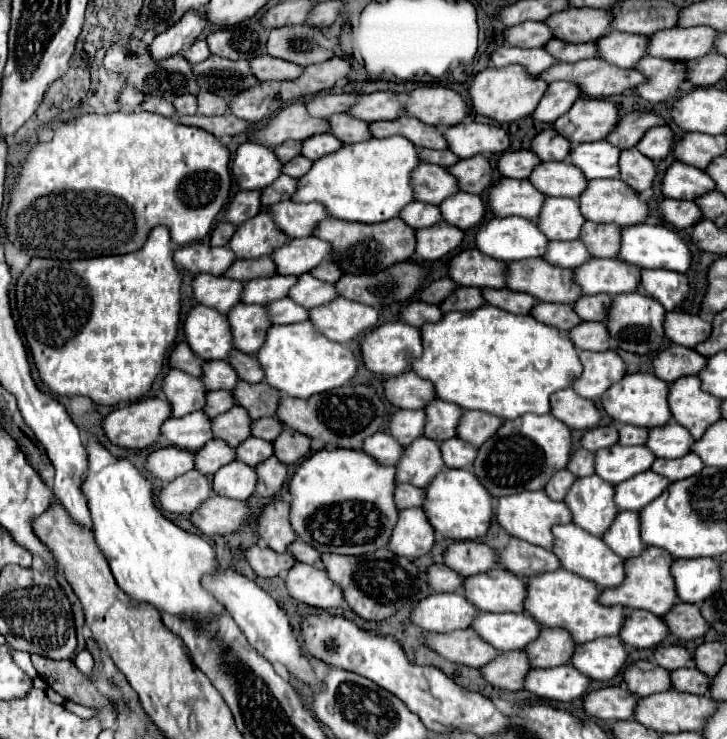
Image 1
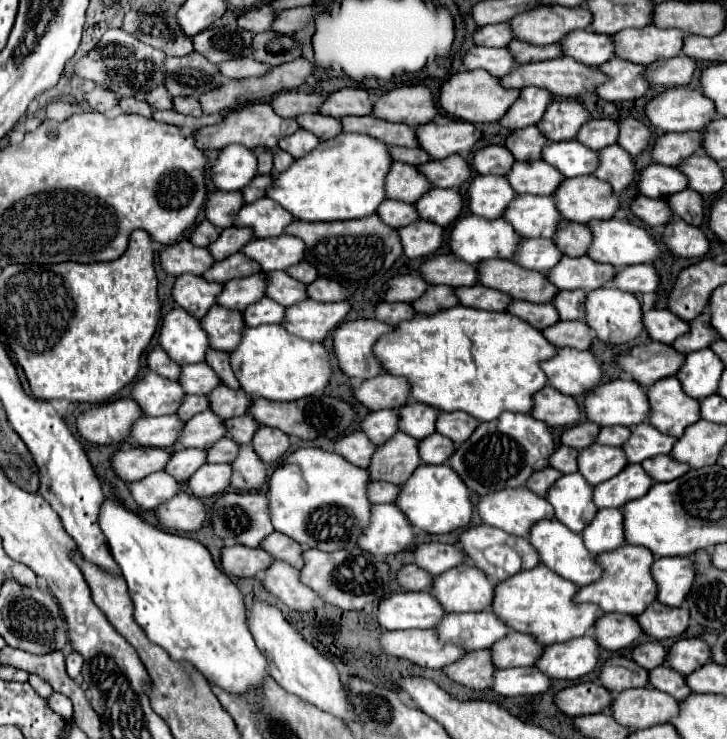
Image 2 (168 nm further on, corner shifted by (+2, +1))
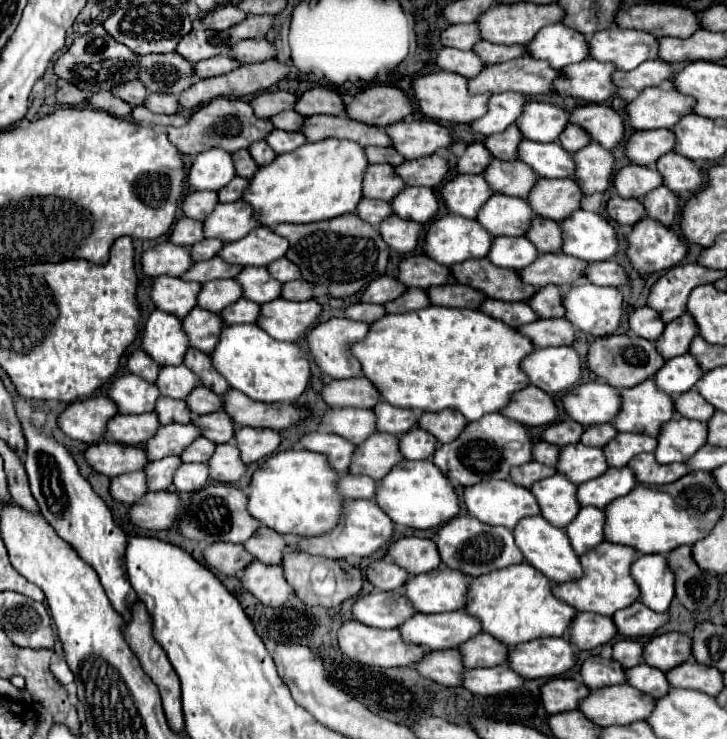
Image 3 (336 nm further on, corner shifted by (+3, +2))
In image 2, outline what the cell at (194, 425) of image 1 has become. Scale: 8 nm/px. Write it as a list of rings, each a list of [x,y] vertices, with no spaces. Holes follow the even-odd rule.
[[[143,415],[139,421],[133,423],[129,437],[143,447],[159,447],[171,449],[183,429],[183,421],[177,415],[163,415],[163,417],[147,417]]]

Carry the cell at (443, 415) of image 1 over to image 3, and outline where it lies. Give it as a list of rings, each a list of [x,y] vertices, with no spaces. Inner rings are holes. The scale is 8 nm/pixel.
[[[378,402],[378,406],[374,406],[374,410],[378,414],[378,430],[380,432],[400,436],[400,434],[410,432],[414,426],[418,426],[418,414],[414,410],[398,408],[388,402]]]

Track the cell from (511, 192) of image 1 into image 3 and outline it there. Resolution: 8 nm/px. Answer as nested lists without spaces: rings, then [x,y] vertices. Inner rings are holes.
[[[456,176],[442,188],[448,210],[464,218],[476,218],[492,194],[494,190],[484,176]]]

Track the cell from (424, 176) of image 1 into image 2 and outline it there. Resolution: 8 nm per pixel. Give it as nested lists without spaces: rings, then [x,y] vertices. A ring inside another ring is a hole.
[[[401,161],[391,163],[391,171],[387,173],[387,199],[415,203],[429,189],[429,181],[417,171],[417,167]]]

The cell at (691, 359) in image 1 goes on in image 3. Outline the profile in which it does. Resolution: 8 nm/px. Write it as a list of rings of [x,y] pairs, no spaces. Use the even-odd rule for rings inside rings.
[[[614,334],[608,338],[598,338],[588,350],[590,370],[596,372],[598,376],[606,378],[606,382],[618,390],[632,388],[632,386],[652,378],[664,366],[664,362],[666,360],[658,354],[654,342],[644,340],[636,334]]]

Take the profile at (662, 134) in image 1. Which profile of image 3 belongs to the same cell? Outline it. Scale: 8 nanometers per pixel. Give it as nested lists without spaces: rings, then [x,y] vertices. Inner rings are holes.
[[[586,104],[570,114],[570,122],[580,122],[584,130],[590,130],[594,142],[612,150],[624,142],[624,118],[610,106]]]

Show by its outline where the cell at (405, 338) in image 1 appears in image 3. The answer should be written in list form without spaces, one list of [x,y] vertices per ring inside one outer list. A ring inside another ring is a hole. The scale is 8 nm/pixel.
[[[330,318],[328,322],[316,324],[306,334],[306,340],[310,344],[310,352],[316,360],[316,364],[320,366],[320,370],[326,376],[330,376],[330,378],[356,378],[356,376],[362,376],[362,366],[352,356],[350,348],[352,348],[352,344],[364,340],[368,330],[370,330],[370,324],[366,324],[366,322],[358,322],[358,320],[350,320],[350,318]]]

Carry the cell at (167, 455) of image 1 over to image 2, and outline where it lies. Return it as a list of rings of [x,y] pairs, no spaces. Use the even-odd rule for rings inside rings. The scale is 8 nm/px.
[[[131,447],[119,449],[111,455],[111,467],[115,475],[127,483],[139,481],[149,473],[163,471],[169,461],[169,451],[155,447]]]

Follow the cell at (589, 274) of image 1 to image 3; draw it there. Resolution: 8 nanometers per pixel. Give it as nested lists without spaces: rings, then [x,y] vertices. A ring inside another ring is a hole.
[[[542,254],[534,266],[528,266],[526,270],[520,270],[520,278],[526,284],[532,284],[534,288],[544,288],[548,284],[556,286],[572,286],[574,282],[580,282],[584,278],[586,262],[572,258],[568,254]]]

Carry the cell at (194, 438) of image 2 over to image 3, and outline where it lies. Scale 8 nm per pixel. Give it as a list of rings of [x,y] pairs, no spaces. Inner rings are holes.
[[[190,422],[190,424],[168,424],[158,430],[154,438],[144,446],[146,454],[150,454],[150,460],[160,460],[172,454],[182,454],[196,438],[202,436],[202,430]]]

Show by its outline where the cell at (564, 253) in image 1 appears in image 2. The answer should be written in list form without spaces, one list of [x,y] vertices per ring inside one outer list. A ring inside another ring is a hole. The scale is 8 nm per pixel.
[[[523,239],[523,243],[519,243],[519,251],[515,251],[515,259],[511,261],[523,269],[547,273],[561,257],[561,251],[551,239]]]

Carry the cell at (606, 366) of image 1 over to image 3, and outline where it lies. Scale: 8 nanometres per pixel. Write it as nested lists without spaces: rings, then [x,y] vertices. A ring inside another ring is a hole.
[[[572,346],[536,348],[522,366],[530,382],[550,394],[568,392],[582,378],[582,360]]]

